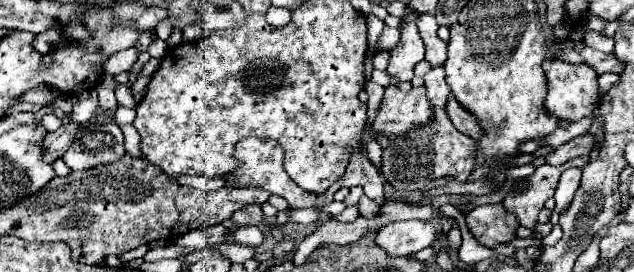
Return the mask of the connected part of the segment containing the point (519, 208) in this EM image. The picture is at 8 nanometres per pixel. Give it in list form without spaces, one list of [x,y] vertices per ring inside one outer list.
[[[575,157],[567,161],[561,167],[551,167],[551,165],[541,165],[537,167],[535,175],[529,177],[527,191],[519,193],[509,193],[502,201],[503,206],[509,213],[513,213],[523,227],[535,227],[539,211],[543,209],[545,201],[553,197],[559,177],[565,169],[569,167],[583,167],[589,163],[589,157]]]

